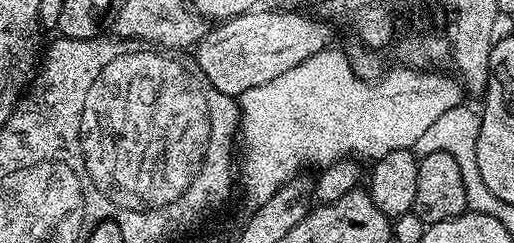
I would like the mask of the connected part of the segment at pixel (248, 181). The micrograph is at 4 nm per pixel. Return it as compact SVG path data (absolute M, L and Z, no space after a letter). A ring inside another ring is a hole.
M328 46L322 48L317 54L313 54L313 58L305 58L305 62L301 62L297 66L293 66L293 70L285 70L285 74L273 78L273 82L264 82L262 86L253 86L253 90L245 90L245 94L241 94L237 99L239 102L239 115L241 117L241 137L243 136L243 165L238 165L237 172L243 175L243 188L247 191L247 196L252 200L252 205L258 206L269 202L269 198L274 194L288 178L294 177L296 173L307 163L319 164L318 166L326 166L328 164L336 164L338 160L344 158L354 158L360 162L374 162L380 160L385 154L389 154L393 150L405 150L406 148L414 149L417 138L421 138L421 134L425 134L425 130L429 130L429 126L433 126L433 122L437 122L437 118L441 118L441 114L445 114L445 110L453 110L459 104L464 103L465 93L458 79L452 78L450 75L442 76L439 70L420 70L410 66L398 66L390 72L384 71L379 79L369 81L362 80L350 68L349 58L346 56L342 47Z

